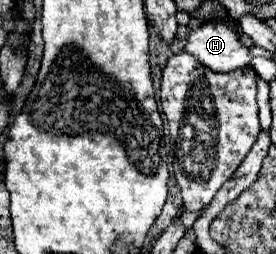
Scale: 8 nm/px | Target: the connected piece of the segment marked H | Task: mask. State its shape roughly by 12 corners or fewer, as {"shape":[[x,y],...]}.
{"shape":[[224,22],[192,30],[184,50],[214,72],[252,58]]}

